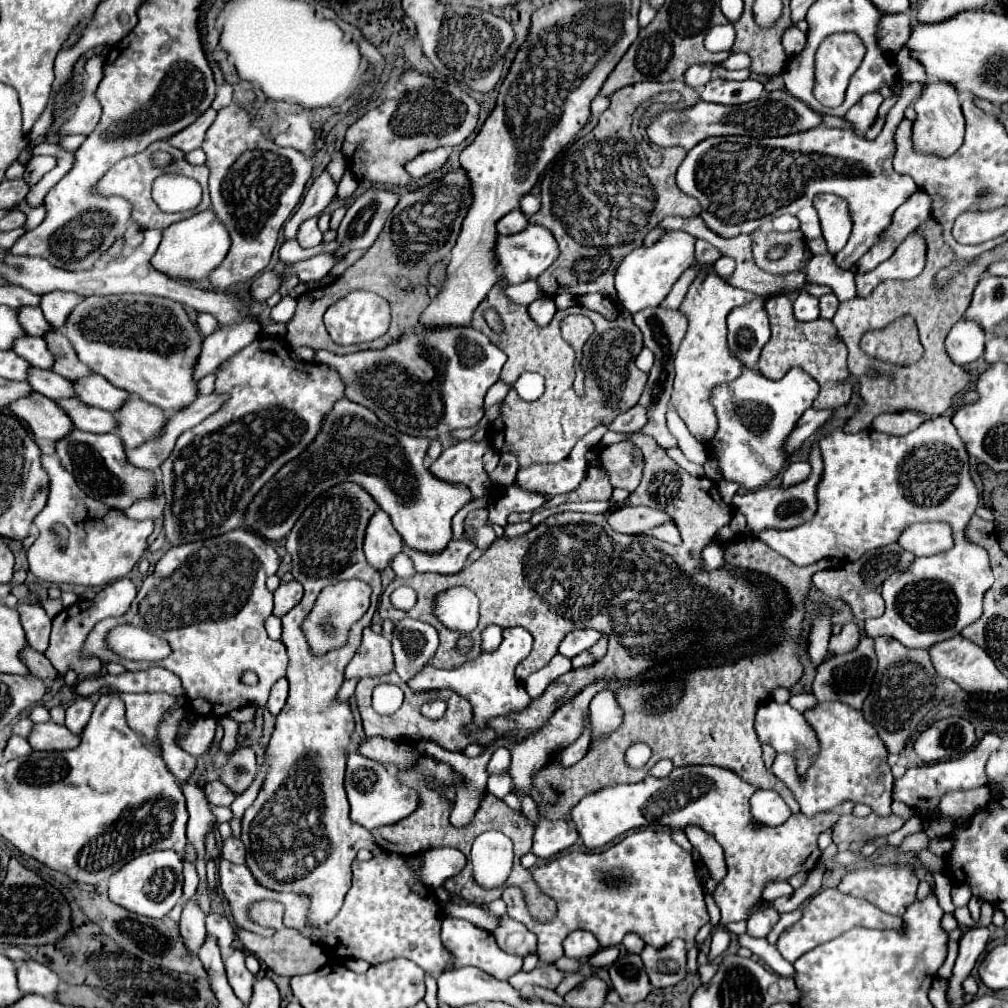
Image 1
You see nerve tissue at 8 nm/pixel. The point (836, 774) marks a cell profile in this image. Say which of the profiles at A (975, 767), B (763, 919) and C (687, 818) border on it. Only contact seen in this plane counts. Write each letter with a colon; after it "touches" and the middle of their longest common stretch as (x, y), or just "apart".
A: touches (892, 790)
B: apart
C: touches (815, 814)

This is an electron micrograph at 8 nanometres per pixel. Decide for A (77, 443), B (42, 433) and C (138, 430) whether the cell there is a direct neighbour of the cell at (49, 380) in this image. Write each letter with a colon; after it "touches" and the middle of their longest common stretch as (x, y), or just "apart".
A: apart
B: touches (44, 395)
C: apart

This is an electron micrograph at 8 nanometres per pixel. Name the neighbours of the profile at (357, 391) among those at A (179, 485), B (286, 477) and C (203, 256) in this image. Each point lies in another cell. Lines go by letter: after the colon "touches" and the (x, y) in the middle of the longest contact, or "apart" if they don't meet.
A: touches (337, 371)
B: touches (385, 422)
C: apart

